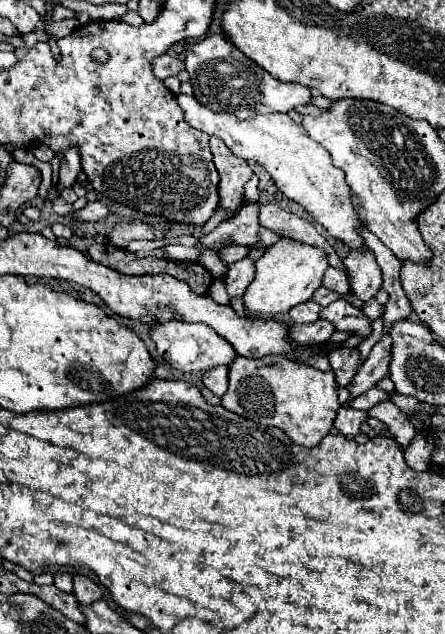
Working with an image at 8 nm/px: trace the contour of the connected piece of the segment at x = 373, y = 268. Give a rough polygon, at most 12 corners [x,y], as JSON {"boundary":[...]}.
{"boundary":[[351,251],[343,261],[351,293],[361,301],[381,289],[373,253]]}

